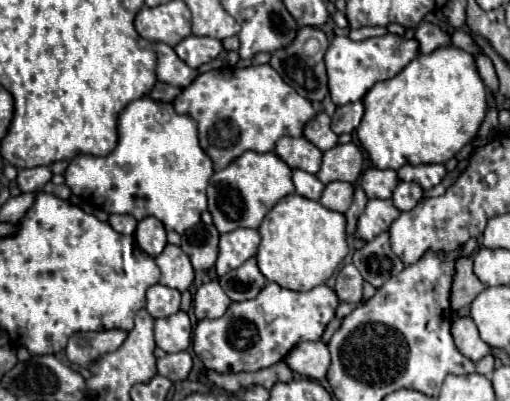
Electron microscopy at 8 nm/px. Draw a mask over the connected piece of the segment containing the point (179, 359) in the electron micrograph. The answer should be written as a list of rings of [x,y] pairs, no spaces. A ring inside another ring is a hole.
[[[175,352],[175,354],[165,354],[163,358],[157,360],[157,372],[165,378],[169,378],[171,382],[179,382],[185,380],[187,374],[193,368],[193,358],[191,354],[185,352]]]

